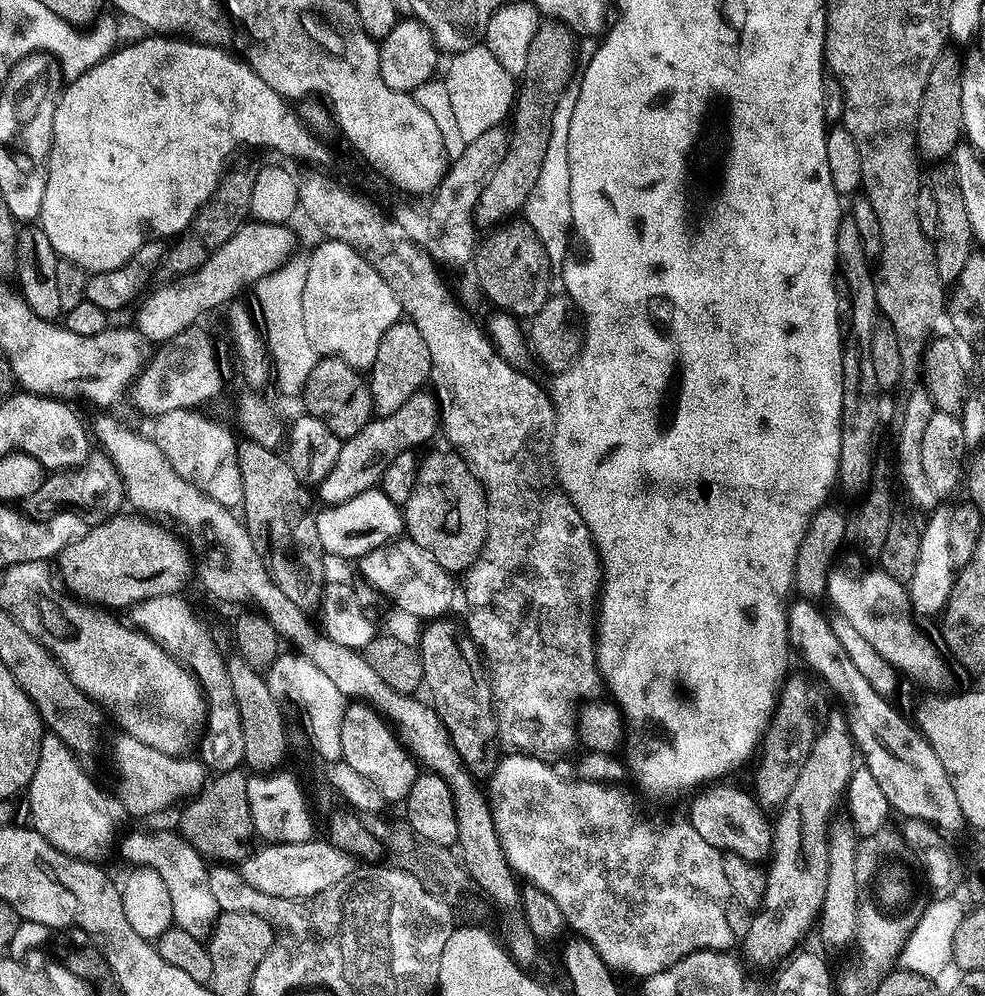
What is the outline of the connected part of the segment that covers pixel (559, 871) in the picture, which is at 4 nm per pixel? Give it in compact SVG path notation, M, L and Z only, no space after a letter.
M508 754L496 765L496 771L490 777L492 784L492 801L495 815L498 817L496 833L500 835L500 848L504 851L504 857L508 859L508 865L519 876L532 884L538 890L550 894L554 902L558 902L558 910L562 910L567 927L573 933L579 934L585 940L589 940L602 954L602 958L613 970L621 968L624 972L633 972L639 978L647 978L674 966L682 958L686 958L695 952L722 952L731 949L734 938L730 934L730 925L726 922L728 905L732 900L730 886L726 883L726 873L722 870L722 853L720 849L710 846L698 830L689 824L687 819L668 820L663 824L660 820L651 820L642 809L636 805L636 800L628 792L623 792L623 787L607 784L595 784L589 780L577 780L569 778L563 780L555 772L551 763L539 760L533 756L523 754Z

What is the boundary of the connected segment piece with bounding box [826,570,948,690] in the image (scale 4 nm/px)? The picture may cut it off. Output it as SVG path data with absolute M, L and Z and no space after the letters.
M839 570L829 572L826 596L827 599L832 599L831 607L844 615L854 625L854 630L858 630L858 634L862 634L862 638L866 638L866 642L870 642L870 646L874 646L874 650L878 650L878 654L882 654L882 658L886 658L886 662L890 662L903 675L905 672L910 679L932 688L928 690L943 689L940 687L948 680L948 668L944 665L945 657L943 655L940 657L936 653L935 646L913 628L914 613L912 601L908 599L907 587L899 584L894 578L890 578L890 574L886 574L882 570L875 571L864 572L861 576L851 576L850 573L839 572Z

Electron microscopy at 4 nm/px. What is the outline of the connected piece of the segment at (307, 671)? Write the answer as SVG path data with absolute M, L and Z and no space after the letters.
M285 651L266 669L266 679L270 690L277 700L293 704L304 719L304 728L312 739L312 748L325 760L325 765L339 764L344 759L342 754L342 718L346 707L346 698L338 686L330 683L330 677L322 674L310 658Z

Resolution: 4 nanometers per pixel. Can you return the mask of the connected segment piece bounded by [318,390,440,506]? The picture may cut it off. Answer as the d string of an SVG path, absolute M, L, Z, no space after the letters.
M431 391L416 392L406 406L394 410L394 414L373 418L358 434L343 441L338 454L338 462L334 462L334 470L326 474L326 478L318 485L318 492L325 505L342 504L362 494L366 490L377 487L380 479L388 472L388 467L403 452L424 444L432 435L437 435L440 428L440 405Z

